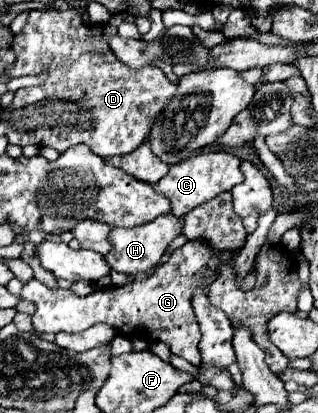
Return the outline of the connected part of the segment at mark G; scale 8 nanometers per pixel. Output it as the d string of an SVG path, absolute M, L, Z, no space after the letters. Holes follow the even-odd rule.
M189 240L179 249L176 249L170 259L158 267L148 279L132 281L122 287L102 287L92 291L86 297L76 295L70 289L50 289L44 283L32 279L24 285L22 297L36 305L36 313L32 317L34 329L44 333L82 333L96 323L106 323L116 329L126 339L144 339L148 343L166 343L170 345L172 355L184 357L192 365L199 367L201 356L198 349L202 334L196 315L192 311L190 299L196 285L210 284L214 277L218 277L219 269L226 259L226 251L212 247L206 241ZM212 251L218 251L218 265L209 271L207 265L212 257Z

